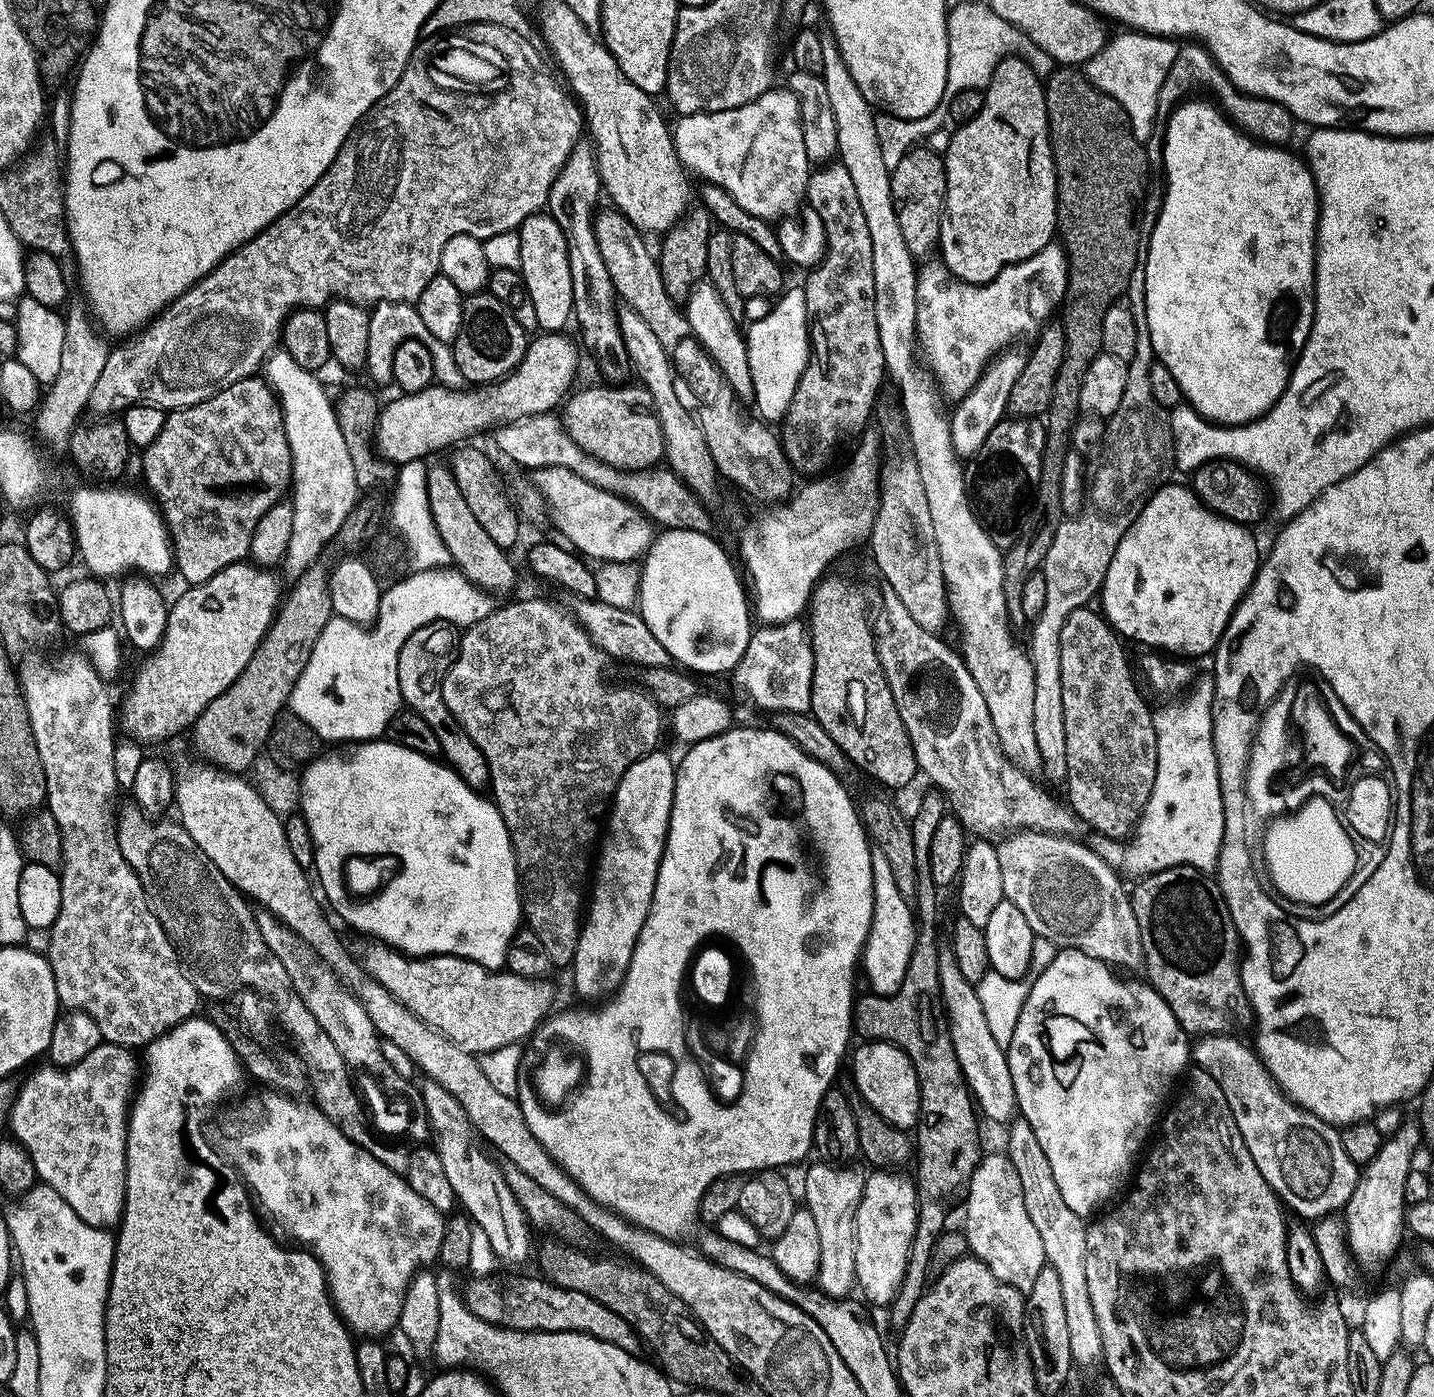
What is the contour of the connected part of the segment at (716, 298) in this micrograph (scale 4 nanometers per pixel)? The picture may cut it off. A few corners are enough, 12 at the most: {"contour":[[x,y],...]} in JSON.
{"contour":[[711,282],[686,315],[700,347],[737,397],[754,383],[748,341]]}

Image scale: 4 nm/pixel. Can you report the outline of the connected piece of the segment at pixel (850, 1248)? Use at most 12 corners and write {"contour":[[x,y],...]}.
{"contour":[[819,1162],[804,1176],[822,1262],[818,1288],[851,1297],[868,1176]]}

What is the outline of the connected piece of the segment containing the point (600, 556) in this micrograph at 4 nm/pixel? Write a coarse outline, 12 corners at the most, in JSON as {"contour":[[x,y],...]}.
{"contour":[[570,470],[534,487],[581,557],[636,564],[654,524]]}

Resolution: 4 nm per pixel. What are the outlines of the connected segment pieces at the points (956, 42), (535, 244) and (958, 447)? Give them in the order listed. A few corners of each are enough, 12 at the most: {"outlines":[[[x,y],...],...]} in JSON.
{"outlines":[[[987,3],[948,17],[948,96],[984,90],[1025,37]],[[526,218],[519,273],[544,334],[574,320],[562,226]],[[1008,350],[951,413],[952,449],[980,455],[1028,356]]]}

